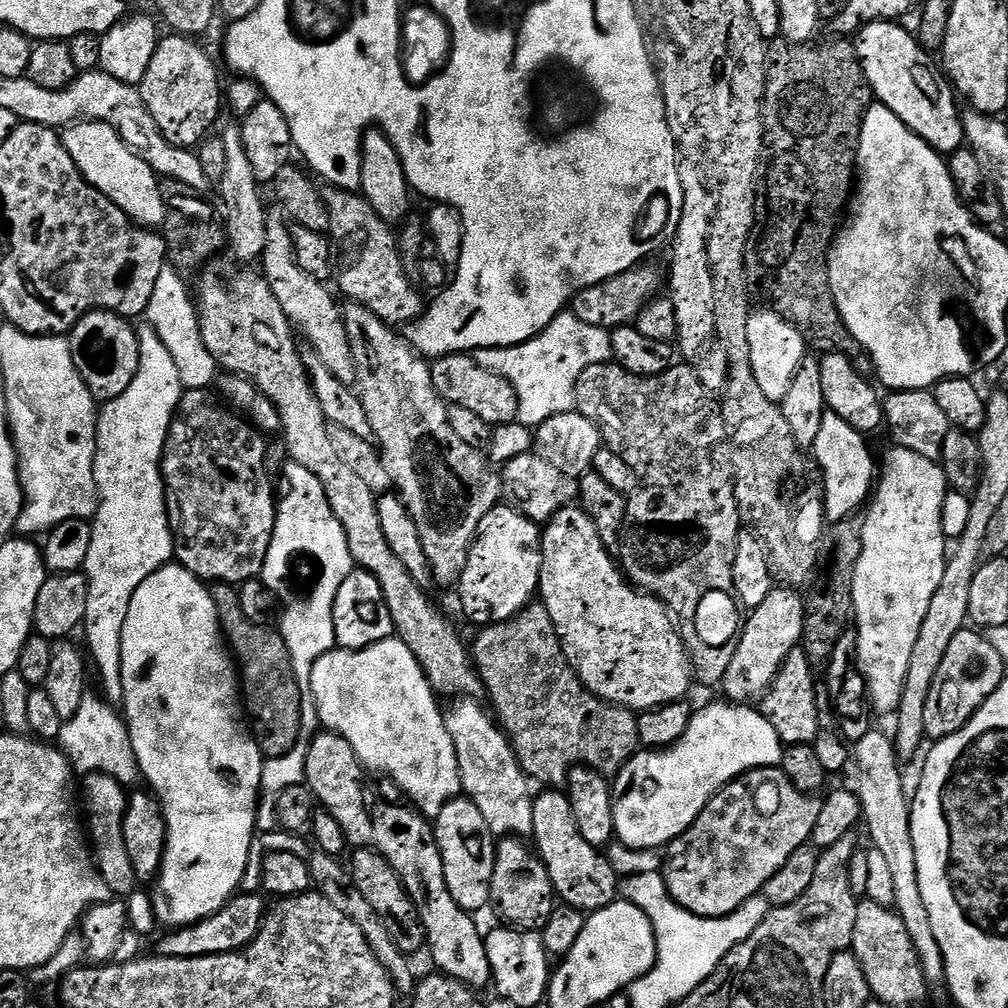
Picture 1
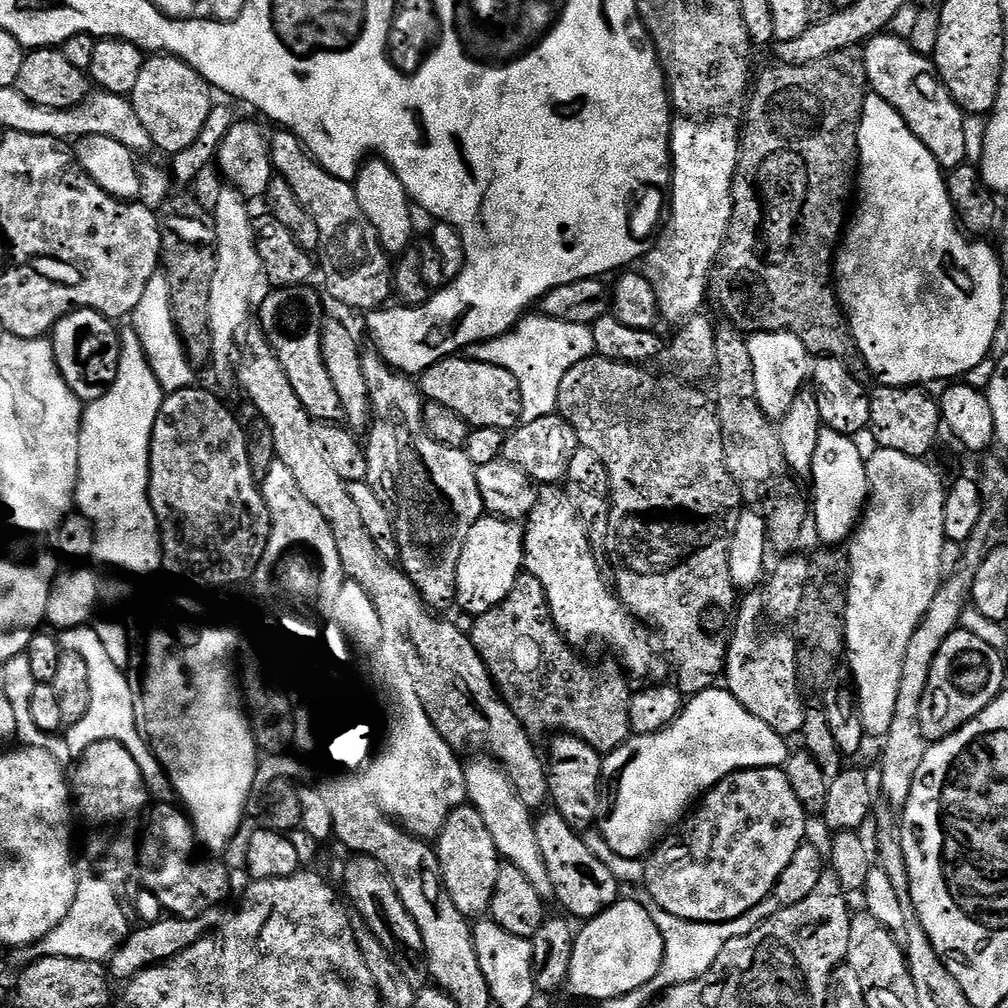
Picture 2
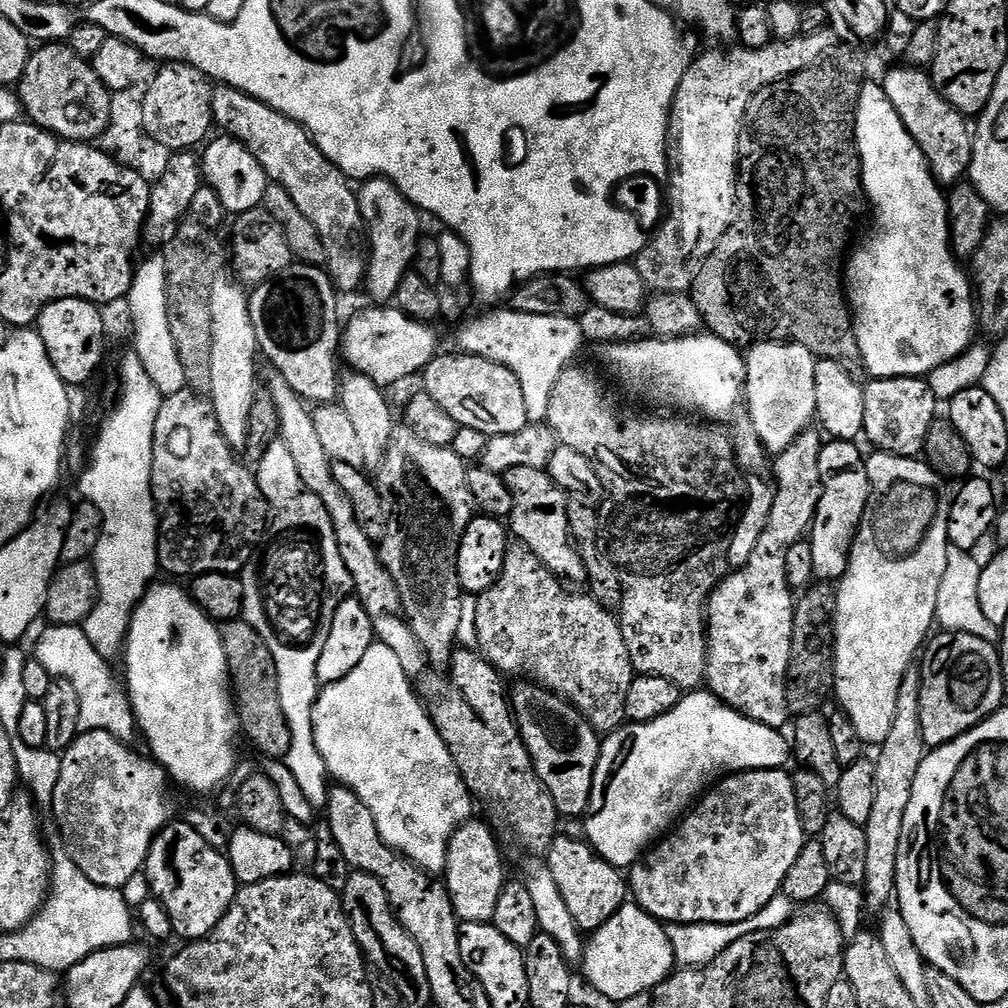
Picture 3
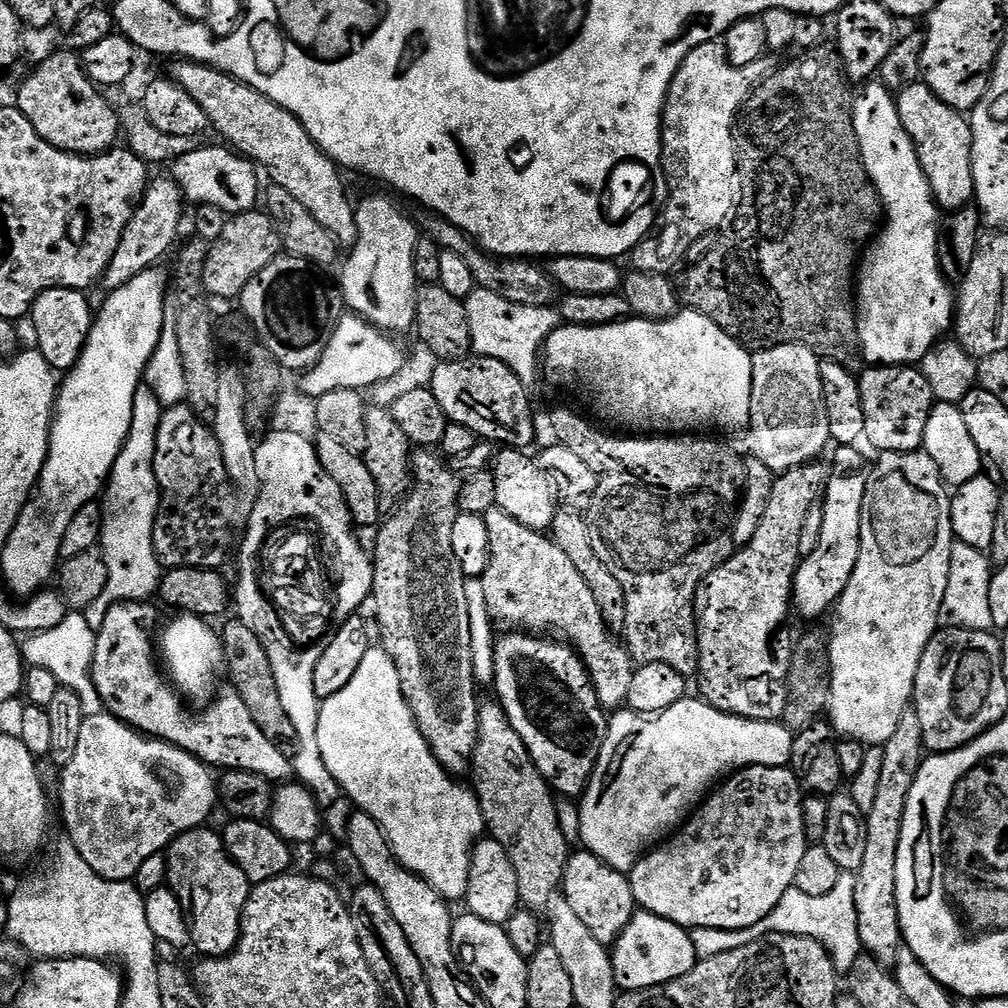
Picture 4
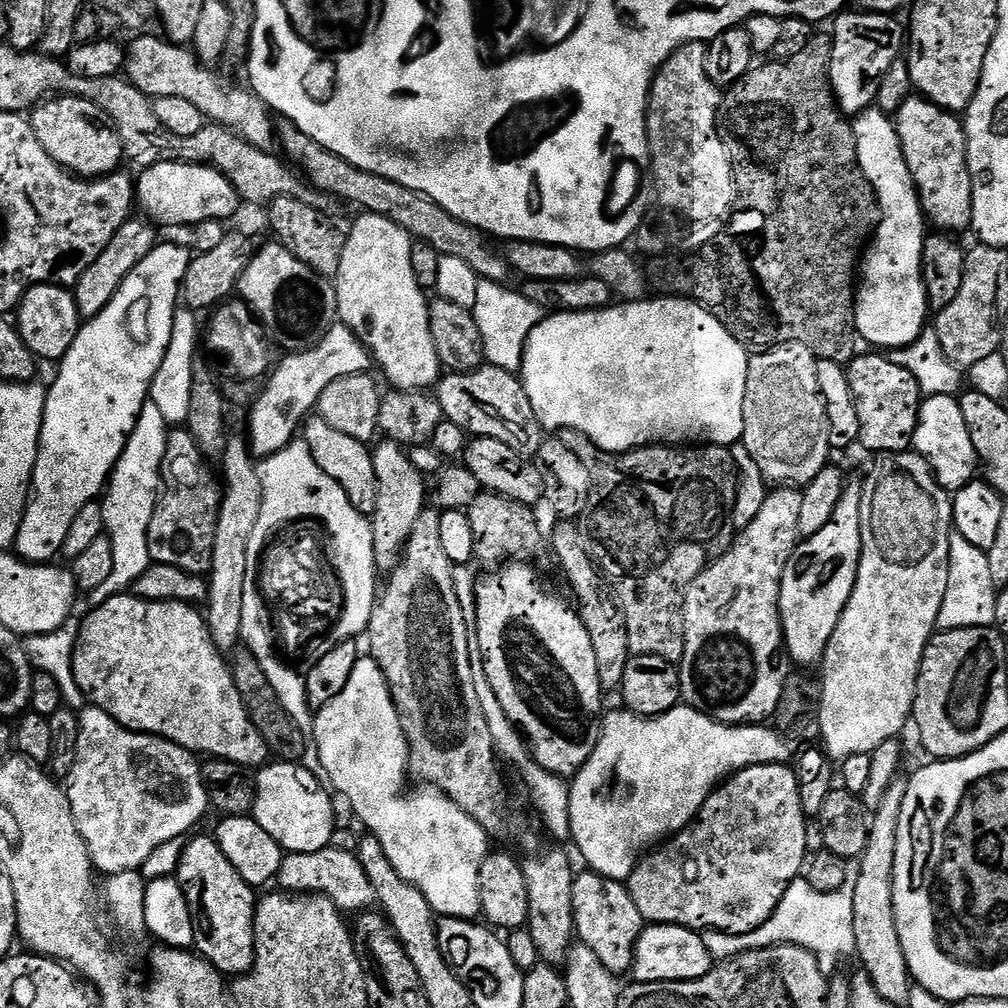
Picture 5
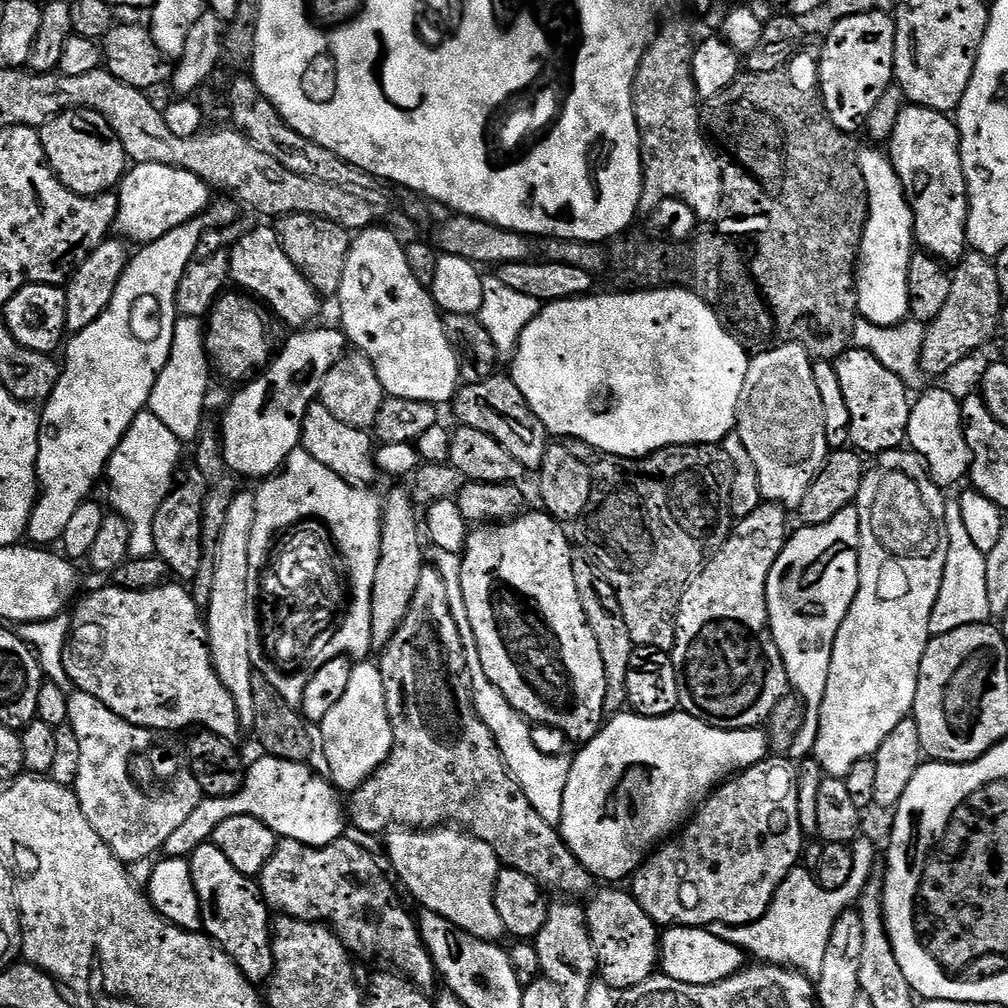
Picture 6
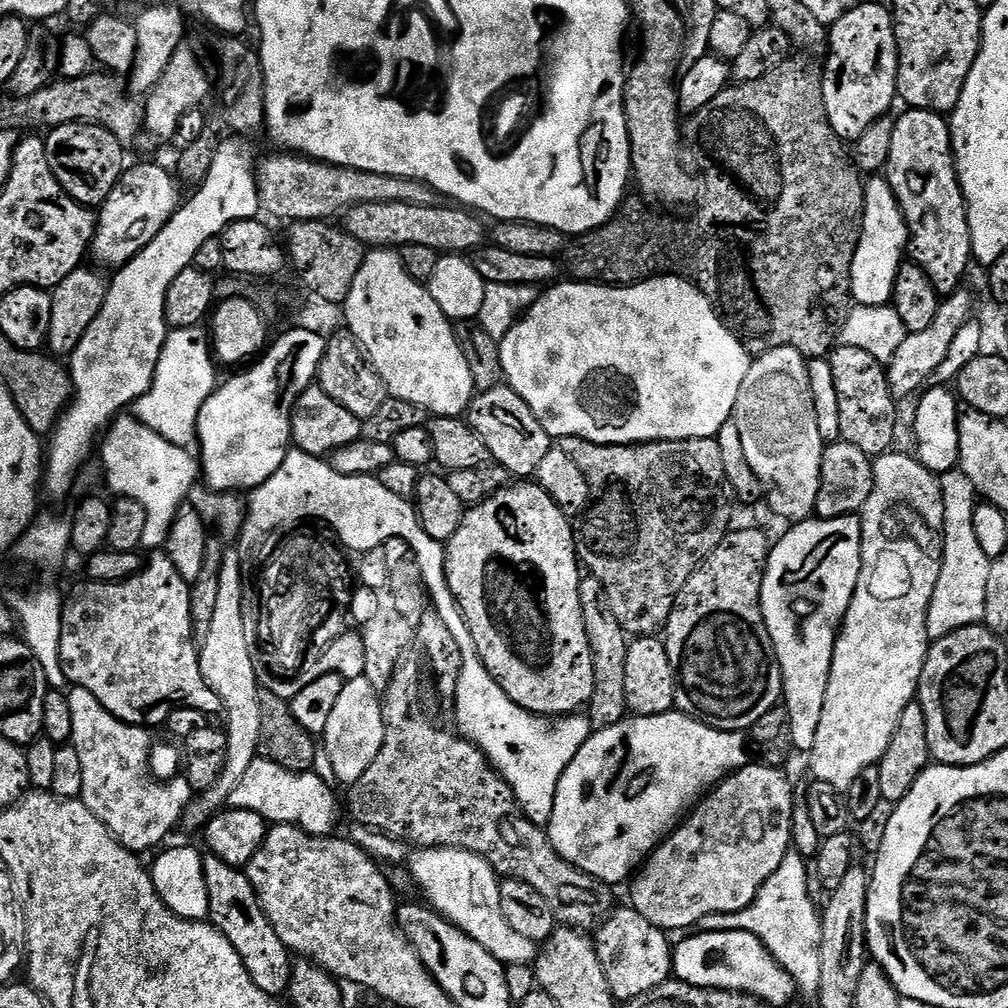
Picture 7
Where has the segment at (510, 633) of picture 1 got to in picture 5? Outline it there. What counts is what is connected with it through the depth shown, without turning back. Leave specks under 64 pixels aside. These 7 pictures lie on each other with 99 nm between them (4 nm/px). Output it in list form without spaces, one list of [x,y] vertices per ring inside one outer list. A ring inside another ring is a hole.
[[[481,491],[466,509],[470,530],[474,530],[475,559],[488,566],[500,566],[517,558],[528,558],[531,552],[540,548],[540,528],[536,525],[536,516],[531,507],[509,496],[500,496],[496,492]]]

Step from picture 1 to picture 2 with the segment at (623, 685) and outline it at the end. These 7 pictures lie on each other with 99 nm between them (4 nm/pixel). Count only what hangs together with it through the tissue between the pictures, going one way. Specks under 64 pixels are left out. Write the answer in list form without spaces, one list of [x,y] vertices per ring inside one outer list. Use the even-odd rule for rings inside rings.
[[[560,486],[545,487],[526,519],[524,562],[527,571],[542,582],[552,620],[573,648],[583,650],[591,640],[596,644],[605,644],[620,655],[619,663],[629,673],[632,671],[636,676],[644,676],[652,668],[653,633],[624,607],[609,581],[608,584],[604,581],[600,564],[596,561],[597,553],[588,540],[584,523],[576,515],[570,496],[562,489]]]

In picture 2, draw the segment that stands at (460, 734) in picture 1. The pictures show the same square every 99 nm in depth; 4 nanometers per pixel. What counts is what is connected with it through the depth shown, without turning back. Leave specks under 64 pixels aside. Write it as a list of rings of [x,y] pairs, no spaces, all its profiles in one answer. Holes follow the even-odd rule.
[[[480,754],[475,758],[477,760],[464,764],[471,807],[476,808],[478,814],[482,814],[482,822],[486,822],[486,830],[490,830],[490,838],[494,838],[494,846],[500,851],[501,857],[507,863],[518,866],[522,874],[526,874],[527,880],[532,883],[534,890],[538,890],[544,901],[551,901],[554,897],[554,886],[550,882],[550,870],[546,870],[546,858],[542,858],[542,846],[538,846],[533,813],[526,806],[526,802],[522,802],[508,773],[500,767],[499,760],[494,760],[487,754]]]

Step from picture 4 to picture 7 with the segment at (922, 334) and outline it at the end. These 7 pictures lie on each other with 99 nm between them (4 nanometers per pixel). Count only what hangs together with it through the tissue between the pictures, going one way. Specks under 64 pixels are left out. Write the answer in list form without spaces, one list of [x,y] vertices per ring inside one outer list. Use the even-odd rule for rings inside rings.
[[[872,178],[864,186],[864,221],[852,263],[852,299],[859,306],[891,305],[894,278],[908,247],[908,224],[887,179]]]

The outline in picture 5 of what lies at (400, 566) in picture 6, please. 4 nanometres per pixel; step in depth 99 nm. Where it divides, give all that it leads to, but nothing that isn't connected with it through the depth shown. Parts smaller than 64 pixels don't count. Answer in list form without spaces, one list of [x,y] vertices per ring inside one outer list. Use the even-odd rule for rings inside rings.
[[[385,439],[383,443],[375,445],[372,453],[374,474],[378,478],[378,502],[370,519],[374,534],[376,571],[380,574],[390,574],[400,562],[404,543],[410,538],[417,518],[424,513],[424,495],[427,494],[428,488],[424,485],[426,476],[416,469],[409,453],[393,440]]]

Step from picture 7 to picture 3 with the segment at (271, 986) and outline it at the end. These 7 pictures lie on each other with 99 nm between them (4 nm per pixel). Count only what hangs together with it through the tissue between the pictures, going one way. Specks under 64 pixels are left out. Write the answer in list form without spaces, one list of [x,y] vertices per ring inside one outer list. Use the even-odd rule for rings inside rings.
[[[170,822],[154,838],[143,873],[152,887],[152,896],[170,914],[173,933],[191,942],[211,936],[218,922],[230,910],[238,881],[227,855],[215,849],[185,822]]]

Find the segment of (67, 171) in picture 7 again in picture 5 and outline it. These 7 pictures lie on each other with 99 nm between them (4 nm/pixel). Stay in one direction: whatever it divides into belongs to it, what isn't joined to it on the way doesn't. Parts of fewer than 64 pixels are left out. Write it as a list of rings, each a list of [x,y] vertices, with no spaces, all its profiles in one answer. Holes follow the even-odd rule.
[[[57,95],[49,98],[39,105],[31,113],[30,123],[38,142],[42,142],[42,150],[54,158],[64,169],[72,175],[81,178],[99,178],[109,175],[121,167],[120,160],[125,159],[124,147],[120,141],[120,135],[116,133],[116,128],[109,120],[108,116],[94,102],[83,100],[81,96]]]

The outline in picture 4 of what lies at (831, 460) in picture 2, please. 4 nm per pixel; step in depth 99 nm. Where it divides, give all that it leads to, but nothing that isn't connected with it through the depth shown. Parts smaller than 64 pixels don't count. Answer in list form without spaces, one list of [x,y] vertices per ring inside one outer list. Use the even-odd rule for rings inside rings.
[[[840,446],[835,450],[836,453],[832,456],[832,468],[830,464],[830,471],[826,476],[826,487],[822,493],[822,507],[824,509],[824,517],[822,518],[822,534],[818,538],[818,546],[808,556],[803,557],[800,562],[799,568],[796,570],[796,580],[792,583],[792,599],[794,601],[794,608],[801,612],[808,620],[816,620],[824,611],[831,609],[833,605],[839,601],[840,596],[846,590],[846,586],[850,582],[850,574],[854,574],[854,566],[858,562],[858,550],[860,549],[860,523],[862,522],[862,498],[866,498],[866,486],[868,485],[869,469],[864,468],[864,456],[859,452],[859,447],[856,446]]]

